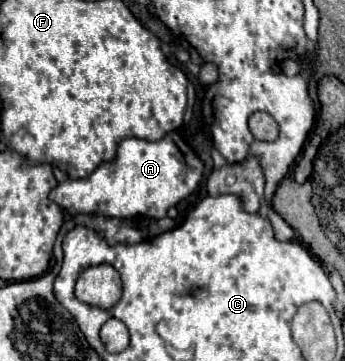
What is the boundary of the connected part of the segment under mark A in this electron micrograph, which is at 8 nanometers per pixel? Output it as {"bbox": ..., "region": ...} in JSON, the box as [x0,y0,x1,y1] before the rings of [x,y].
{"bbox":[51,135,203,219],"region":[[[171,135],[159,141],[127,137],[119,143],[113,161],[99,165],[85,179],[67,179],[51,191],[51,201],[71,213],[99,213],[105,217],[133,219],[137,215],[163,219],[167,209],[191,195],[203,177],[203,161],[195,157],[191,167],[185,163],[181,147]]]}

